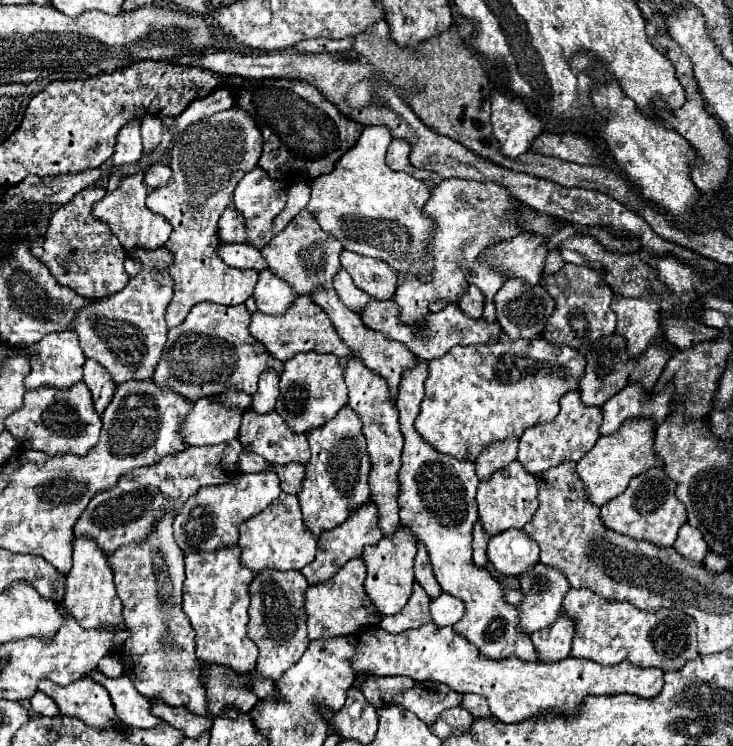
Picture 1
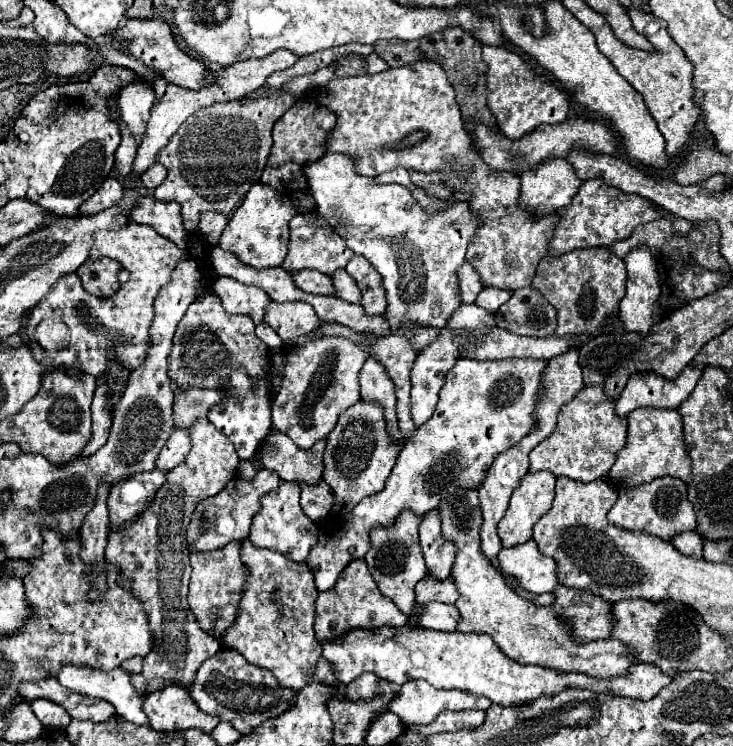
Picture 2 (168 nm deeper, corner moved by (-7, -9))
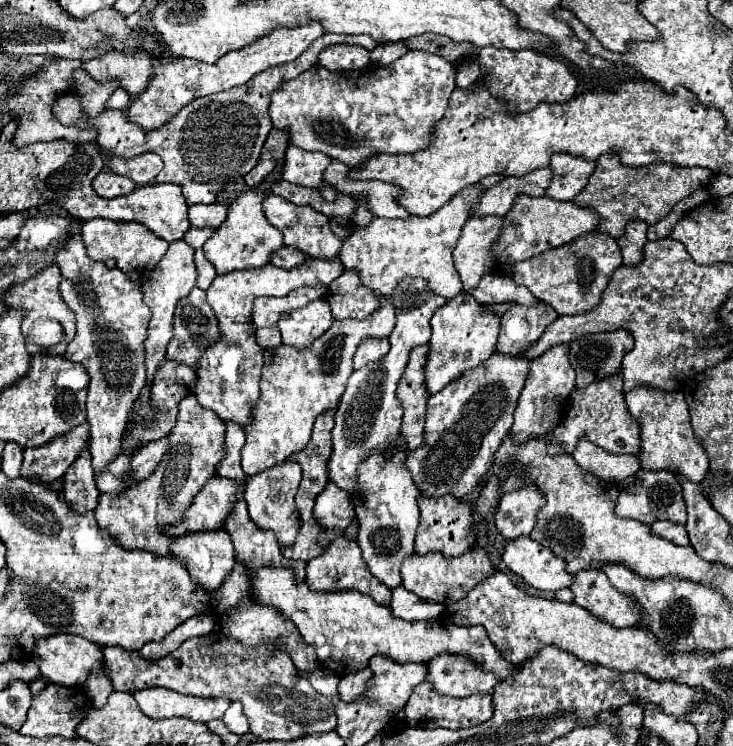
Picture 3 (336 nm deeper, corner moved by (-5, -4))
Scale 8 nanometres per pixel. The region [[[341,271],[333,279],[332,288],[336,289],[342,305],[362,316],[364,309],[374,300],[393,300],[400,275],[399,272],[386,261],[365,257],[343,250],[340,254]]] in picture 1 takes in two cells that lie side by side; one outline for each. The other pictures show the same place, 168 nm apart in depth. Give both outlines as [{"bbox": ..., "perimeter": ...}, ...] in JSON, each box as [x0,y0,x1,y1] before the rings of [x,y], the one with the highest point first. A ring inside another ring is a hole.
[{"bbox":[340,250,400,300],"perimeter":[[[343,250],[340,265],[353,283],[374,300],[393,300],[400,275],[386,261]]]},{"bbox":[332,269,374,316],"perimeter":[[[343,269],[338,271],[336,278],[333,279],[332,288],[336,289],[342,305],[360,316],[364,314],[368,304],[374,301],[374,297],[359,289]]]}]

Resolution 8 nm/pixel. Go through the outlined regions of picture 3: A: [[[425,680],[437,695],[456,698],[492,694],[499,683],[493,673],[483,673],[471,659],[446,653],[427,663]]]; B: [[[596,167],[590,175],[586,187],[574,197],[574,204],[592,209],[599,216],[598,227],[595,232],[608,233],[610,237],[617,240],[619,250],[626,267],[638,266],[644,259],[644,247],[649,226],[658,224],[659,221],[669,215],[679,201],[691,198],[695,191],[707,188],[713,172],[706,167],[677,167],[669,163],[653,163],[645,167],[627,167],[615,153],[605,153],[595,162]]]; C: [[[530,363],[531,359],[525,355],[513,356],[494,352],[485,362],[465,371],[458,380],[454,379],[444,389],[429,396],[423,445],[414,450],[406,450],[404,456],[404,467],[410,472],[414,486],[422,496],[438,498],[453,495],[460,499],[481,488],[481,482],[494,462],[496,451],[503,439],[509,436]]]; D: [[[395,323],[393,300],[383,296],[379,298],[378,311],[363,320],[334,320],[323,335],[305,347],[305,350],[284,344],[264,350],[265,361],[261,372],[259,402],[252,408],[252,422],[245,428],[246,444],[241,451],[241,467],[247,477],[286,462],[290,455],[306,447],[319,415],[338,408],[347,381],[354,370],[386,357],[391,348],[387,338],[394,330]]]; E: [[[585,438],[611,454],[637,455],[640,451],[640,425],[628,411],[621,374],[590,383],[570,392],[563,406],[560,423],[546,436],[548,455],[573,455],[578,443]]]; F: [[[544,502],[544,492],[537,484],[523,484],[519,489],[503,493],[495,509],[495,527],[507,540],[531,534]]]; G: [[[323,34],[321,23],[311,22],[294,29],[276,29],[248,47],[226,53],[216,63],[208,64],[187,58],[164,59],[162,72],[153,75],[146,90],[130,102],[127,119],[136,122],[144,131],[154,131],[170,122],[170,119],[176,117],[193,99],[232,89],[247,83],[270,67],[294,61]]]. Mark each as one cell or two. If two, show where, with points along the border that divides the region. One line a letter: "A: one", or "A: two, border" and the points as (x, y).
A: one
B: two, border (648, 226), (641, 220), (633, 220), (616, 239)
C: one
D: two, border (386, 339), (364, 339), (357, 346), (353, 354), (352, 366), (354, 369)
E: one
F: one
G: one

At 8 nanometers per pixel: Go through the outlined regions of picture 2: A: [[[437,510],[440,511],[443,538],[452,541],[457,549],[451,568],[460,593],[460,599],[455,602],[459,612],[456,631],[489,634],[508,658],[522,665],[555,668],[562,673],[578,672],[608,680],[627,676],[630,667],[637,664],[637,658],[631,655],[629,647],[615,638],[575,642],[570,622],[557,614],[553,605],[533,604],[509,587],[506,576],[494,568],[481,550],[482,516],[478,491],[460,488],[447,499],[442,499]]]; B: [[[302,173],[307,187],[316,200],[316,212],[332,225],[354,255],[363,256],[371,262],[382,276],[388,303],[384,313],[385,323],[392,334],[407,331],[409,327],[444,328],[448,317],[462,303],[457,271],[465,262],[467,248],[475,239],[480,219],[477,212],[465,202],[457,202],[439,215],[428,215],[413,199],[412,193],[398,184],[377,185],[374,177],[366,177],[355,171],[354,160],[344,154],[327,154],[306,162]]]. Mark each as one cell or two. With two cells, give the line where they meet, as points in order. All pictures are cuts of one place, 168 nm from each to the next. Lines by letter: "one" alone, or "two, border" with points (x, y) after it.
A: one
B: one

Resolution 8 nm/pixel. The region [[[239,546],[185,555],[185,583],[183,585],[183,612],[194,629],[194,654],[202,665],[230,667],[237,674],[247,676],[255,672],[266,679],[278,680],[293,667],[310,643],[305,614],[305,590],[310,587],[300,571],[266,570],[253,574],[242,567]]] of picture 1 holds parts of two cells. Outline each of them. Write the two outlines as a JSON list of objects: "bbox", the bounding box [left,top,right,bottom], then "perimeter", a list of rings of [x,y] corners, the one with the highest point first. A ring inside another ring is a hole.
[{"bbox":[183,546,258,676],"perimeter":[[[239,546],[185,555],[185,583],[183,612],[194,629],[194,654],[202,665],[230,667],[237,674],[247,676],[256,669],[258,648],[248,636],[250,594],[253,571],[242,567]]]},{"bbox":[248,570,310,680],"perimeter":[[[266,570],[254,574],[249,585],[250,607],[248,636],[257,645],[258,658],[254,672],[266,679],[278,680],[293,667],[310,643],[305,614],[305,590],[310,585],[300,571]]]}]

